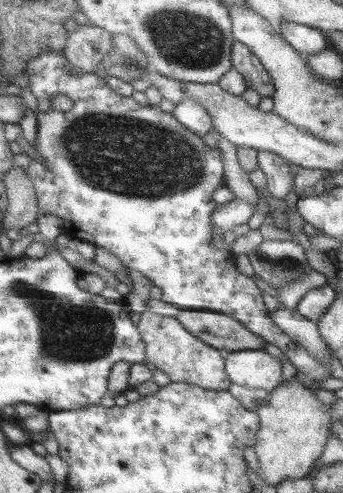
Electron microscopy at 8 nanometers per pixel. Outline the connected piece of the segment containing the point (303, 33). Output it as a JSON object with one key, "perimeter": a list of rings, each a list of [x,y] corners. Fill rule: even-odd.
{"perimeter":[[[293,21],[281,23],[279,31],[283,39],[303,56],[319,53],[327,40],[320,30]]]}

